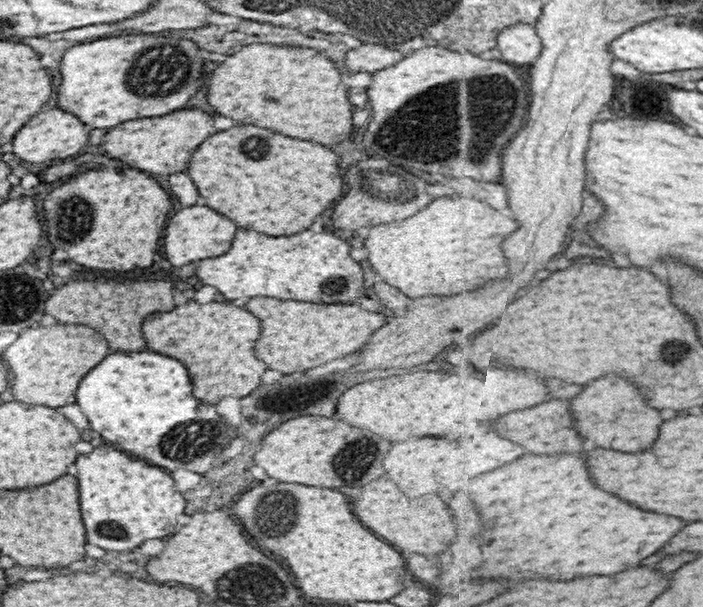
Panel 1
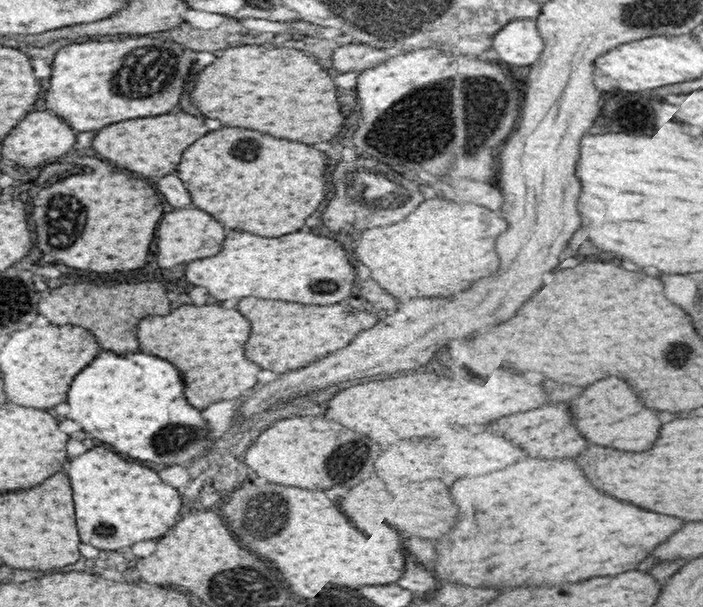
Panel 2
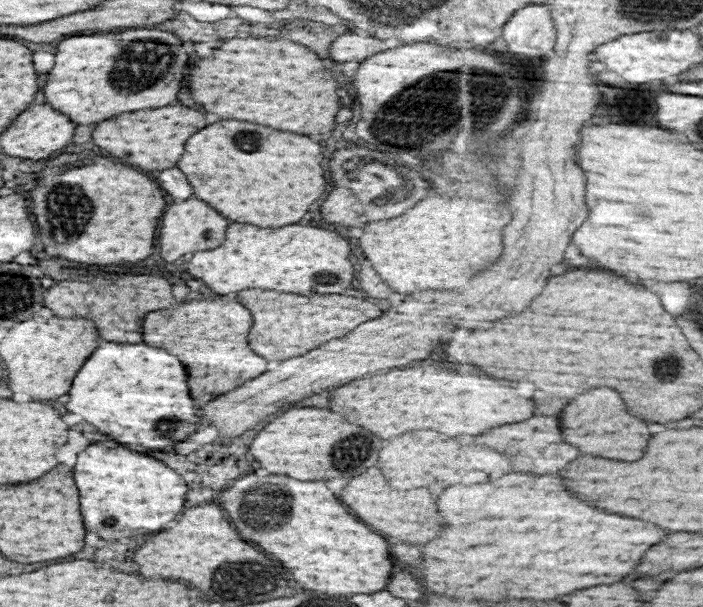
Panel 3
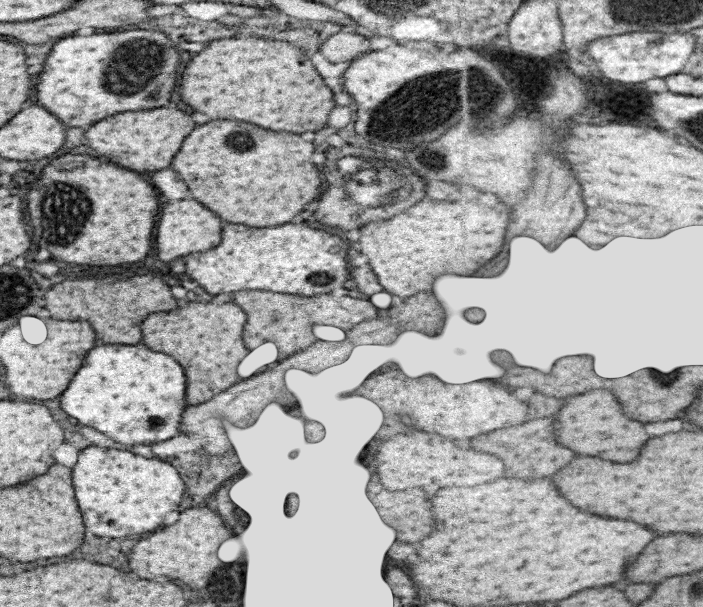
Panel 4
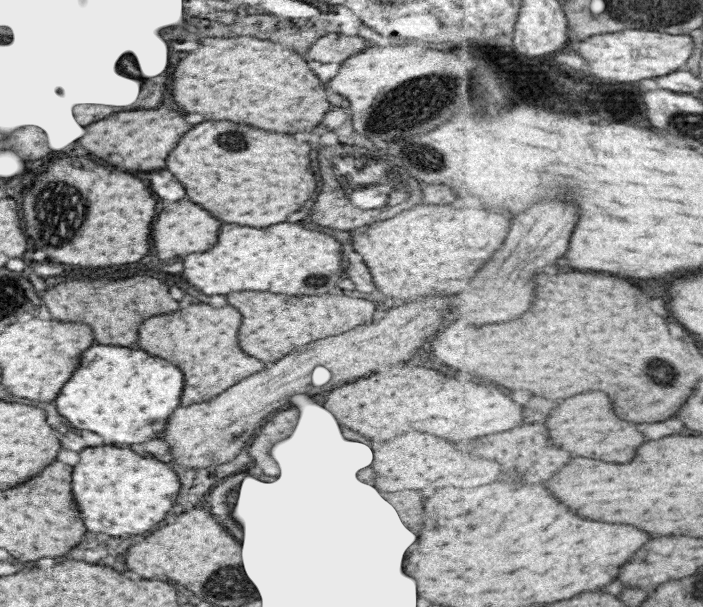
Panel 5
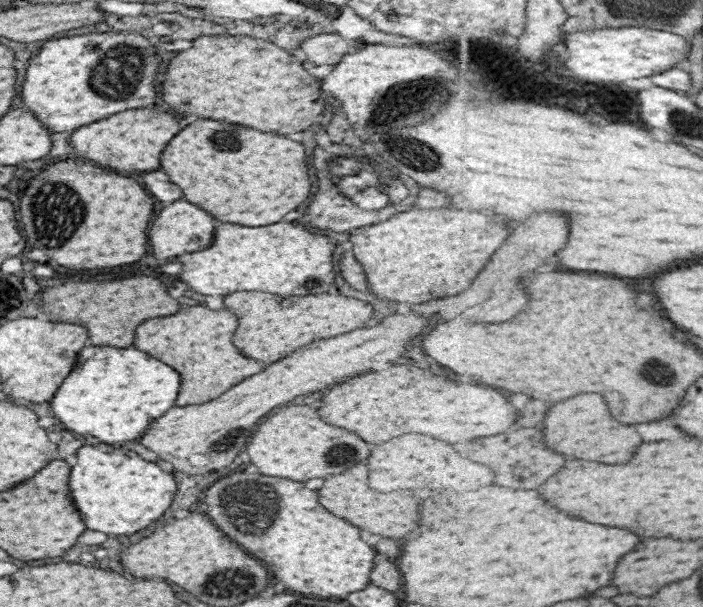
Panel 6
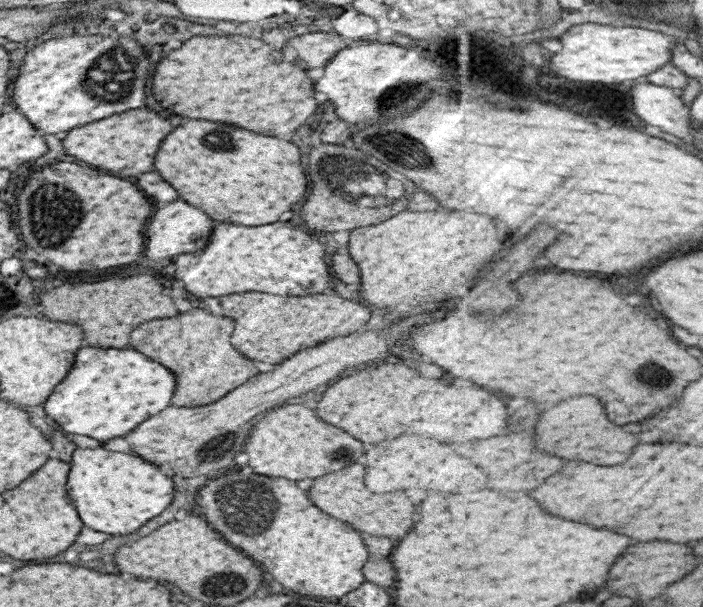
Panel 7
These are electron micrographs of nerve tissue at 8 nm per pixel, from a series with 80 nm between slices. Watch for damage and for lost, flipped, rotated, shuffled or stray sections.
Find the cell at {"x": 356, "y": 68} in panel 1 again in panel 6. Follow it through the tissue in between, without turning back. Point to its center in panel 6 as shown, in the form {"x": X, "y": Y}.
{"x": 328, "y": 49}

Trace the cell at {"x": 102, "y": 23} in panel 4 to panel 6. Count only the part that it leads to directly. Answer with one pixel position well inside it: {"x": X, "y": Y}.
{"x": 31, "y": 24}

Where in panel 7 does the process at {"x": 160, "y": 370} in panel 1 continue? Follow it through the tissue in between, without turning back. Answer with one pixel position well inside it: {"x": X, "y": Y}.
{"x": 109, "y": 392}

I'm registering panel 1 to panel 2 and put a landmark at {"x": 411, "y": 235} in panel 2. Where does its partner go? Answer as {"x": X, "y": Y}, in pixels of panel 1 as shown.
{"x": 416, "y": 235}

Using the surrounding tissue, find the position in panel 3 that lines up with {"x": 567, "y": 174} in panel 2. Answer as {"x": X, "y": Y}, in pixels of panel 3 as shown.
{"x": 573, "y": 166}

